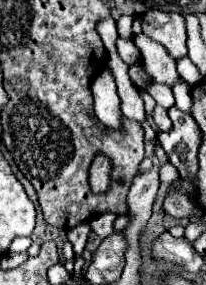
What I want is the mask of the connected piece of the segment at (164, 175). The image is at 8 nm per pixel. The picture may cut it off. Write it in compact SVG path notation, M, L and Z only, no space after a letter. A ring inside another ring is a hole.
M165 163L165 165L161 167L161 171L159 171L159 183L161 183L161 185L171 185L171 183L177 181L177 179L179 179L179 175L177 175L175 167L169 165L169 163Z

